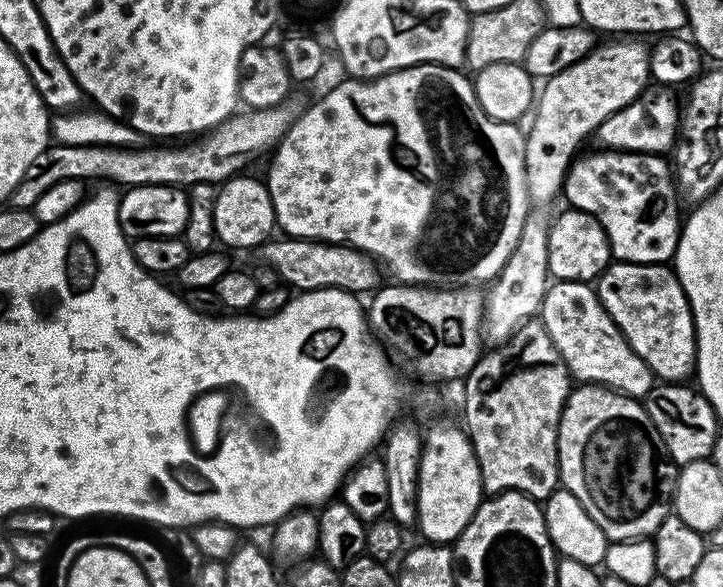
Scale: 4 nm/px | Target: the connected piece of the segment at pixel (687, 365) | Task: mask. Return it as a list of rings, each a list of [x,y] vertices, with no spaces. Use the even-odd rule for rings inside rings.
[[[613,262],[594,282],[596,296],[602,302],[606,314],[618,326],[626,342],[648,363],[657,377],[668,376],[669,381],[683,381],[683,376],[693,371],[696,355],[696,325],[688,299],[678,282],[675,271],[668,264],[629,264]]]

